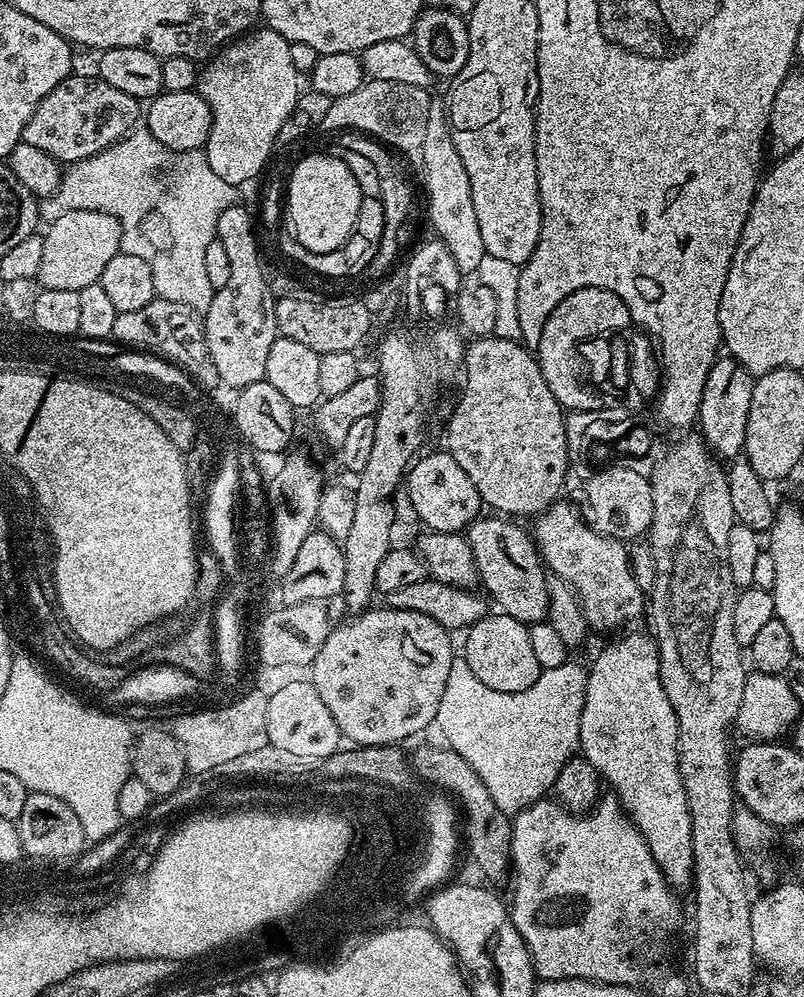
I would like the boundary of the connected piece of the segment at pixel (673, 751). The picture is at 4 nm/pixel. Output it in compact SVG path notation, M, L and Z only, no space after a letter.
M647 631L644 632L628 632L625 636L617 635L613 644L608 644L596 656L596 661L587 669L588 681L586 682L585 705L582 706L581 722L580 722L580 745L579 751L583 757L588 759L590 765L594 766L598 776L605 785L608 784L611 791L620 799L620 804L624 807L629 818L634 822L634 826L642 834L642 838L646 838L646 846L650 846L650 854L654 854L654 862L658 862L658 866L662 870L662 874L672 885L673 889L681 890L693 883L692 879L692 823L690 822L690 806L686 798L686 790L682 786L682 778L680 777L680 767L678 766L678 718L674 714L674 710L670 706L670 698L666 698L666 690L660 681L660 652L656 649L656 641Z

